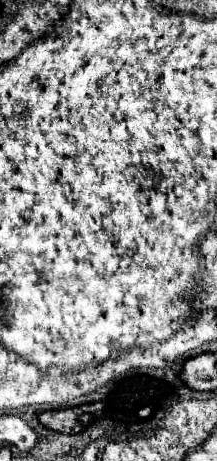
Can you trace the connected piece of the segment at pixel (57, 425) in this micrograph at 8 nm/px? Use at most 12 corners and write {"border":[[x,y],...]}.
{"border":[[80,407],[42,411],[40,425],[58,433],[78,433]]}

